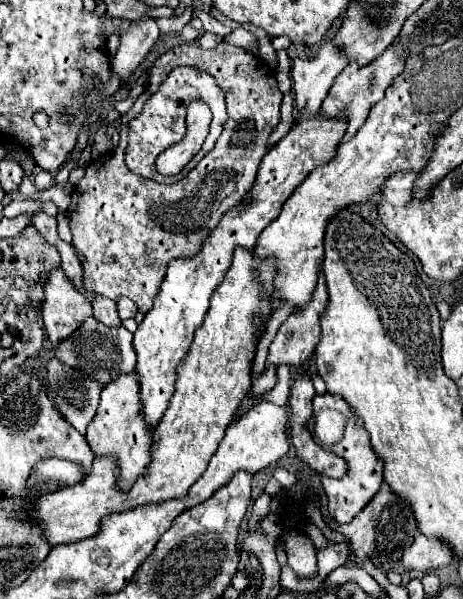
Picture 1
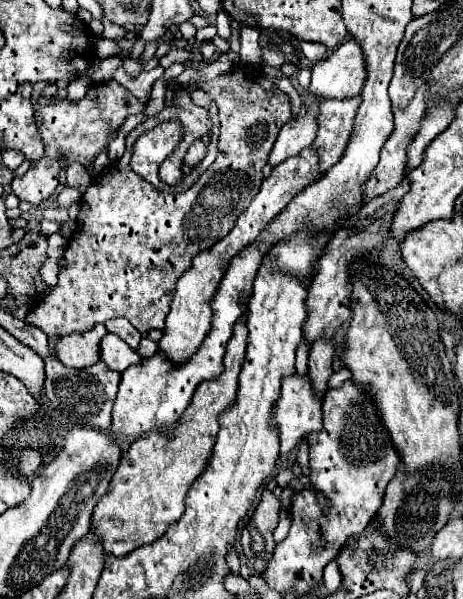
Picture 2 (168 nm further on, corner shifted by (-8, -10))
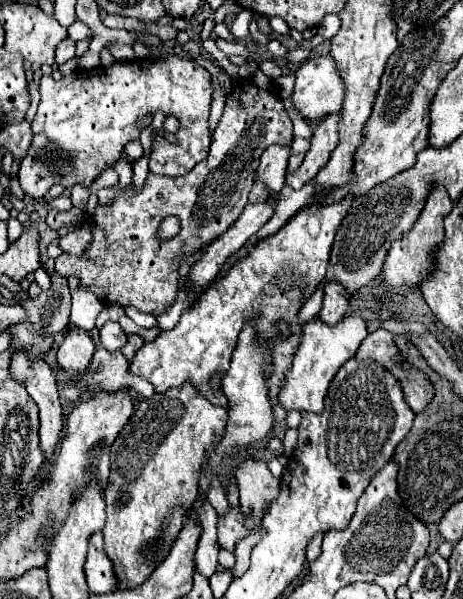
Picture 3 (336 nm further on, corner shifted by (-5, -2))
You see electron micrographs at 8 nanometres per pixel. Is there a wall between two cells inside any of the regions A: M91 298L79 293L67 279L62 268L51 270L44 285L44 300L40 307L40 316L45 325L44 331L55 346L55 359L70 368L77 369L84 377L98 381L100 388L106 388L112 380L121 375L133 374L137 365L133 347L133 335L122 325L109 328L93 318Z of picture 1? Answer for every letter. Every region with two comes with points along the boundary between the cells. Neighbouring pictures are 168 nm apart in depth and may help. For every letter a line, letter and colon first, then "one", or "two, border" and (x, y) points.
A: two, border (91, 316), (88, 316), (79, 327), (54, 345)

